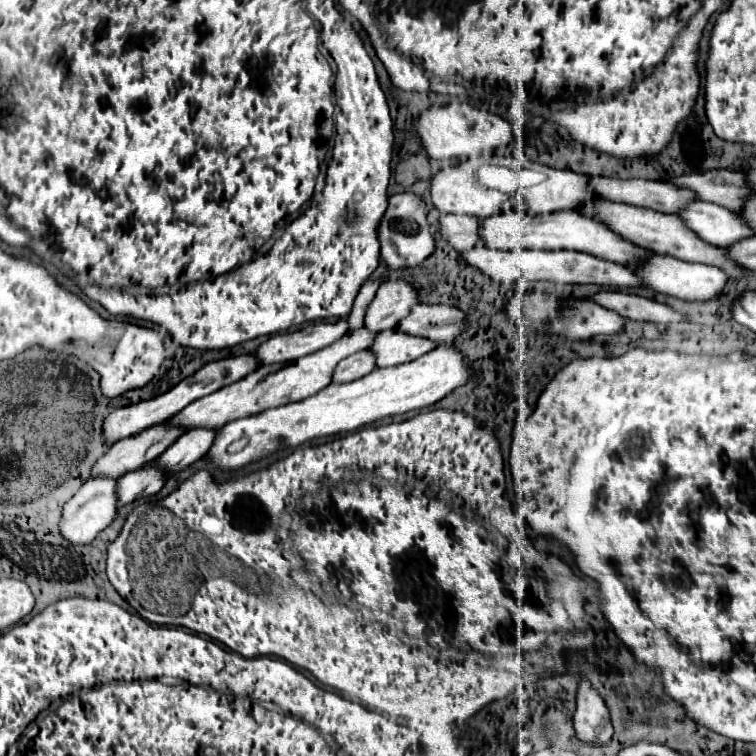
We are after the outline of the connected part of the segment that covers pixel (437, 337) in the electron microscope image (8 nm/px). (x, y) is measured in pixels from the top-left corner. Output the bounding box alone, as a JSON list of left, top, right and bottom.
[399,303,465,345]

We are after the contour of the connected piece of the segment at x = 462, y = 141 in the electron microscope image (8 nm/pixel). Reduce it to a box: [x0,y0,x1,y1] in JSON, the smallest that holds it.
[415,101,515,159]

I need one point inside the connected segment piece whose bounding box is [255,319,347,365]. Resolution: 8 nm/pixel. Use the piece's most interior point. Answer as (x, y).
(283, 348)

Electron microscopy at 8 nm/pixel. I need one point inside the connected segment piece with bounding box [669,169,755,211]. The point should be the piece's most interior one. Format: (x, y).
(723, 186)

